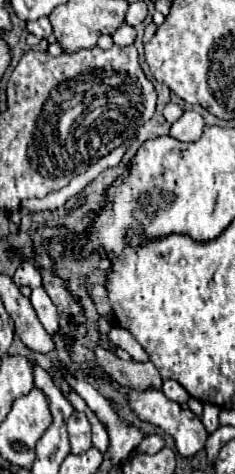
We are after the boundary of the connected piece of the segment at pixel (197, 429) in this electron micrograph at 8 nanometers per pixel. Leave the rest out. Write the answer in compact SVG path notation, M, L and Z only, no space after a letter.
M126 389L128 397L130 397L130 407L136 411L136 415L142 419L142 421L148 421L148 423L154 423L158 427L162 427L168 435L174 437L176 441L176 449L182 457L192 457L198 449L204 447L206 439L208 439L208 433L202 425L202 421L190 411L190 409L184 409L182 405L178 405L176 401L170 401L166 399L166 395L158 389L148 389L148 391L132 391L132 389Z

